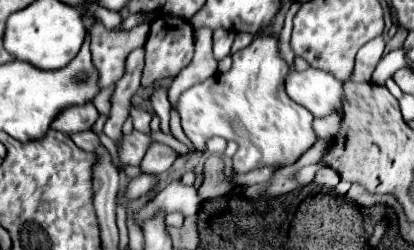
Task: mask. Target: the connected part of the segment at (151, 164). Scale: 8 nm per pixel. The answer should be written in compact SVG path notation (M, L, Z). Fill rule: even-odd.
M152 142L148 152L146 152L146 156L140 162L140 170L146 172L146 174L162 174L174 164L176 158L178 158L176 150L172 150L166 144Z

